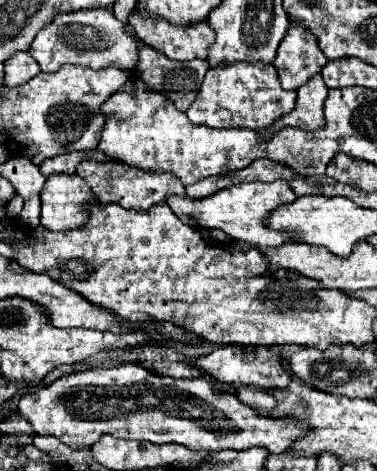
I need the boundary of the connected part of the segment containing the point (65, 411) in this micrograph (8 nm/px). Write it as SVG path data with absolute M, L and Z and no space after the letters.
M122 364L116 368L94 368L86 372L76 372L70 376L62 376L50 386L42 386L40 390L26 394L18 402L18 410L40 436L56 436L62 444L72 450L94 446L100 436L110 434L114 438L128 438L152 444L182 444L190 450L206 450L218 452L224 448L232 450L248 450L254 446L266 448L270 454L286 452L296 438L306 434L306 426L302 422L280 422L258 416L252 408L240 406L236 396L230 394L214 394L210 380L206 378L166 378L156 376L142 366Z

